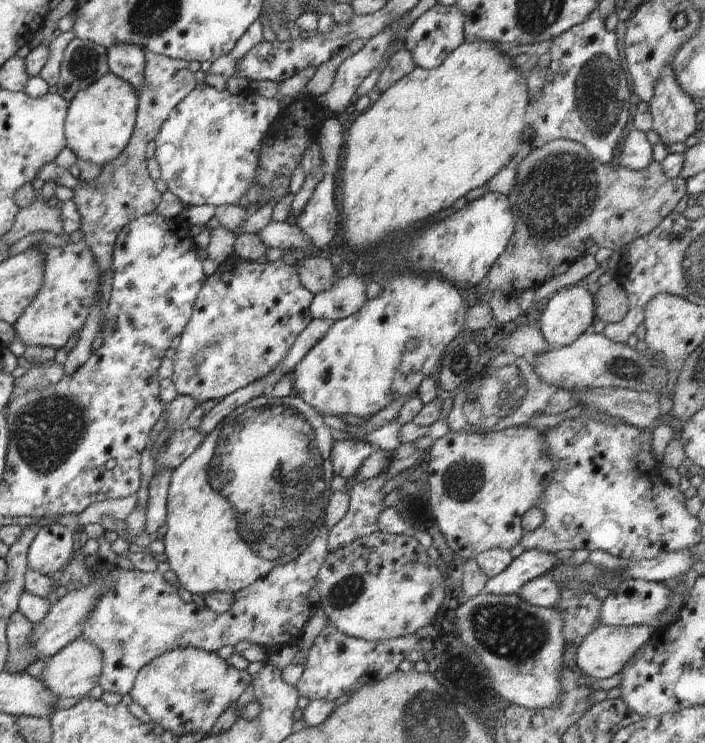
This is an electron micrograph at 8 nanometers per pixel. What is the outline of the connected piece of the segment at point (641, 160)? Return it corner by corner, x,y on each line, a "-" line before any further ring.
634,129
623,141
622,148
617,150
617,164
633,171
641,171
653,161
653,145
648,142
645,132

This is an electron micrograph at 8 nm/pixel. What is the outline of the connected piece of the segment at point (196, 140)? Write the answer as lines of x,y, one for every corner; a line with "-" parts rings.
206,82
196,84
194,90
170,112
156,135
155,158
161,170
160,178
186,207
236,205
252,186
262,137
280,112
276,99
267,99
247,88
238,95
232,95
227,89
217,90

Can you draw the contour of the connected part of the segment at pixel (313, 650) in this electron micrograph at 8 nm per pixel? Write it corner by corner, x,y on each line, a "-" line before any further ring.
329,623
306,652
308,658
295,689
299,696
310,701
334,702
340,696
355,693
366,680
379,681
398,671
400,662
406,660
412,651
422,651
420,642
415,634
383,641
367,641
349,637

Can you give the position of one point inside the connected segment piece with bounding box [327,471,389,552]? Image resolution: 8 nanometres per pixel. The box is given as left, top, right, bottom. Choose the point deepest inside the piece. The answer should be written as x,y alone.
365,503

